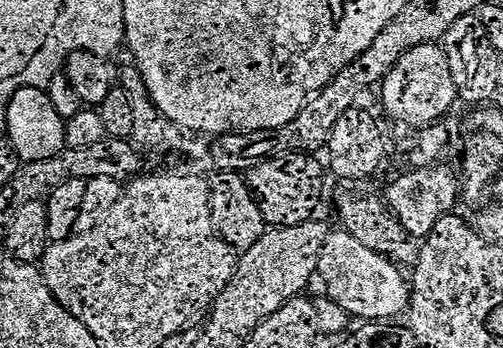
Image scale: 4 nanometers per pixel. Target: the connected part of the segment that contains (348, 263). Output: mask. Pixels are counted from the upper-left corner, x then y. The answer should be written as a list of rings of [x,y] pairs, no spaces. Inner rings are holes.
[[[328,232],[325,247],[319,256],[318,276],[327,284],[326,296],[331,298],[352,318],[367,323],[387,323],[398,313],[406,314],[409,309],[409,281],[403,278],[400,266],[377,251],[368,249],[344,232]]]

